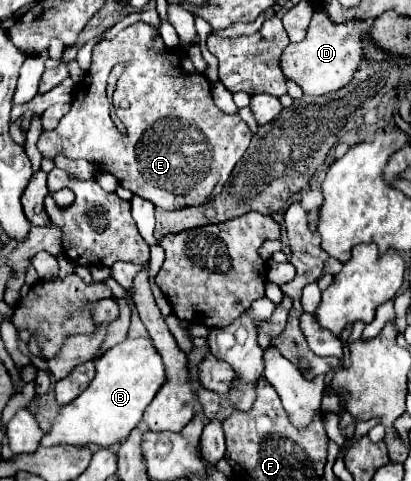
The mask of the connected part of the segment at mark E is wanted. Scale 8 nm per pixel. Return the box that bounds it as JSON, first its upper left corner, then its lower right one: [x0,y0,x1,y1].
[38,21,252,211]

